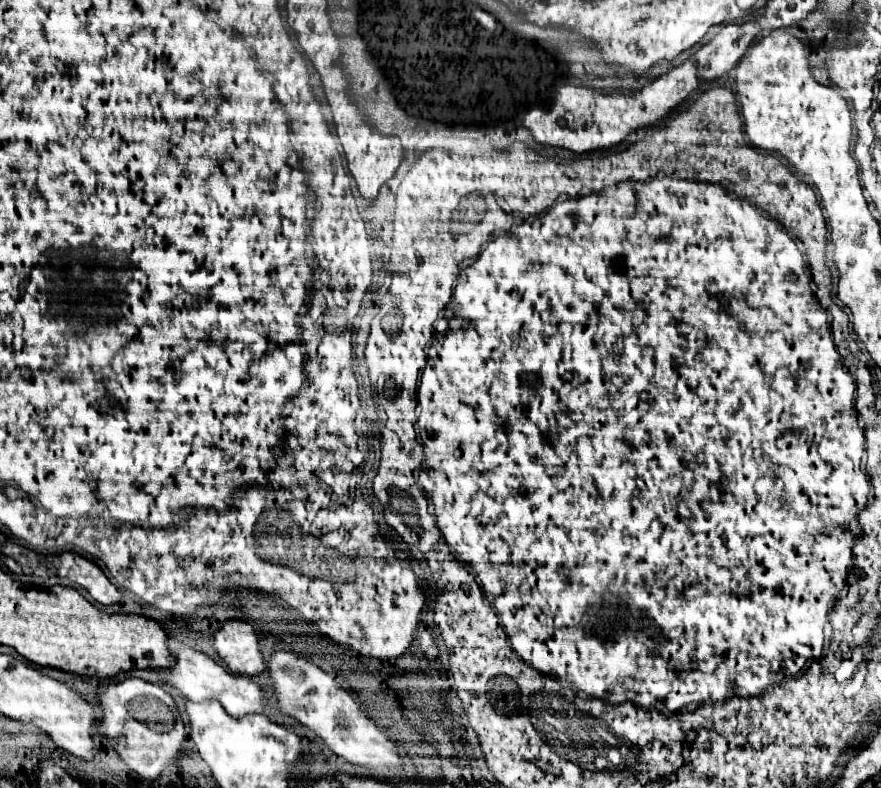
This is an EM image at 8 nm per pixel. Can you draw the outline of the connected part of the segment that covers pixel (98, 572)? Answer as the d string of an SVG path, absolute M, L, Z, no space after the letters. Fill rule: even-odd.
M81 558L81 586L87 588L89 594L105 606L117 604L121 600L121 592L117 590L117 586L109 582L105 572L97 564L87 562L85 558Z

